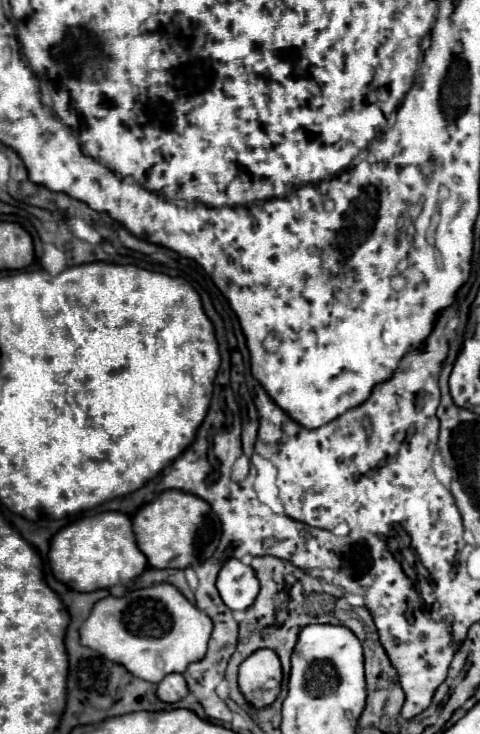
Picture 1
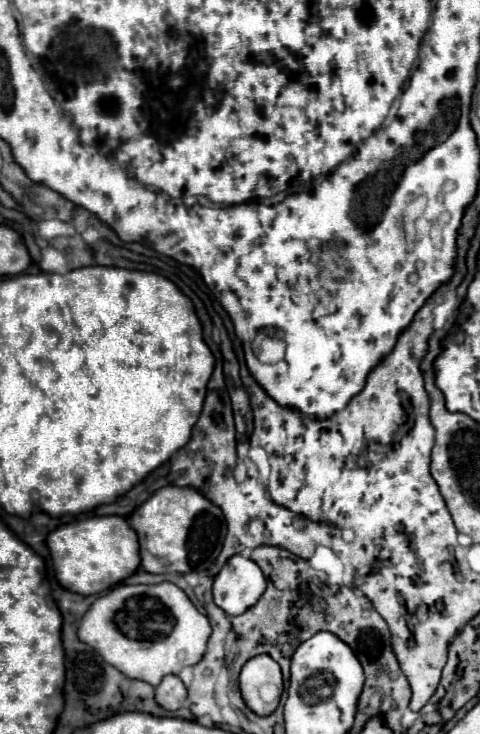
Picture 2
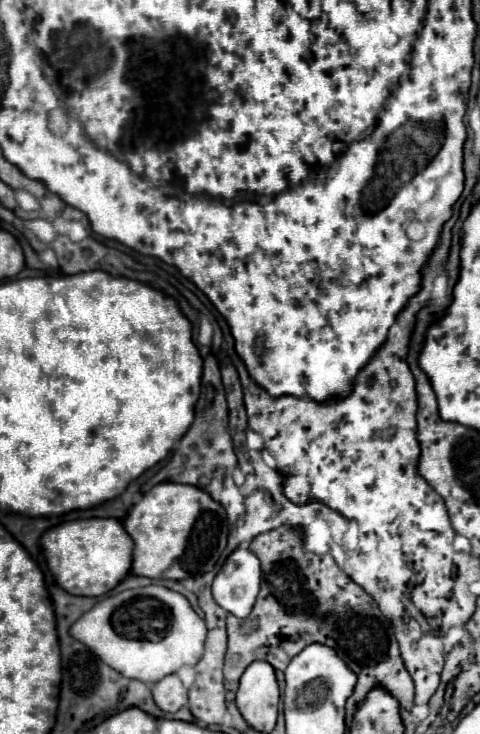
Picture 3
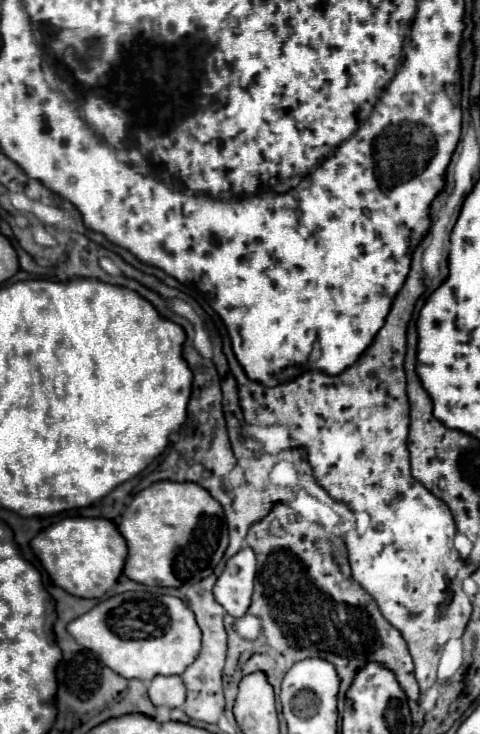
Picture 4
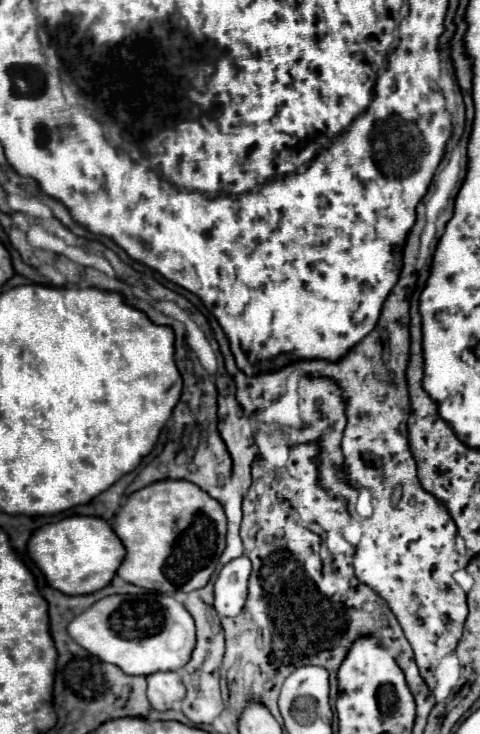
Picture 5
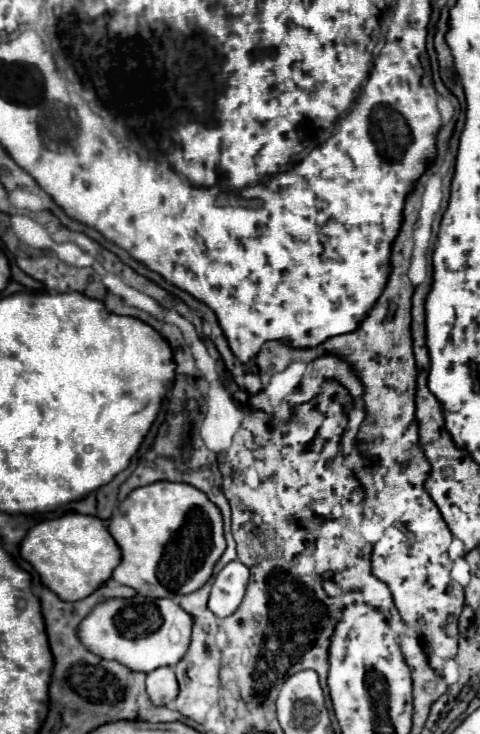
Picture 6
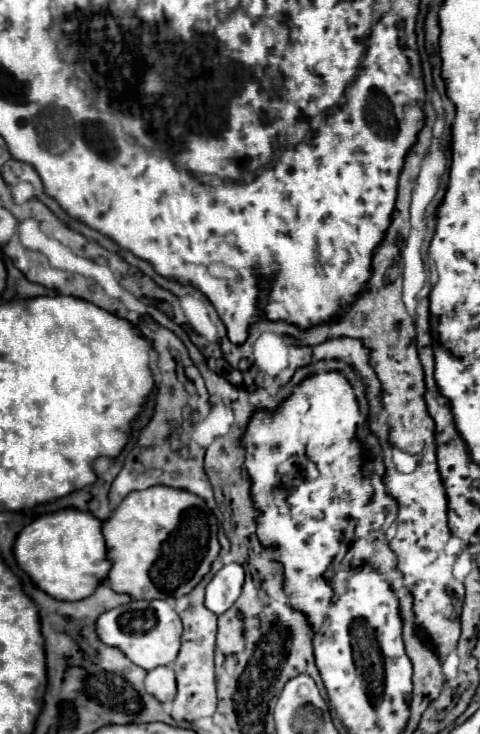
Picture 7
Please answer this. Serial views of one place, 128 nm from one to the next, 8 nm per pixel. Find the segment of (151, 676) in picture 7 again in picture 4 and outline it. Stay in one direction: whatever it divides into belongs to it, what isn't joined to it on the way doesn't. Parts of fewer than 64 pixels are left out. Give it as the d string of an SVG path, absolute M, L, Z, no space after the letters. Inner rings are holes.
M156 676L150 682L148 692L154 706L180 708L186 700L186 686L180 676Z

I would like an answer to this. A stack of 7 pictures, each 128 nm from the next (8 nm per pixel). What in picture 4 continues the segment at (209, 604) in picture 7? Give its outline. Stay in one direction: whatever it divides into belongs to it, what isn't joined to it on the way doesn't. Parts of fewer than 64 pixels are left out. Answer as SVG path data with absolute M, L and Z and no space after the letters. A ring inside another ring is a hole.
M242 548L240 552L236 552L236 556L232 556L226 562L224 572L218 576L216 584L214 584L214 596L216 602L234 618L242 618L248 608L250 608L250 598L254 592L254 578L256 578L256 556L252 552L252 548Z

